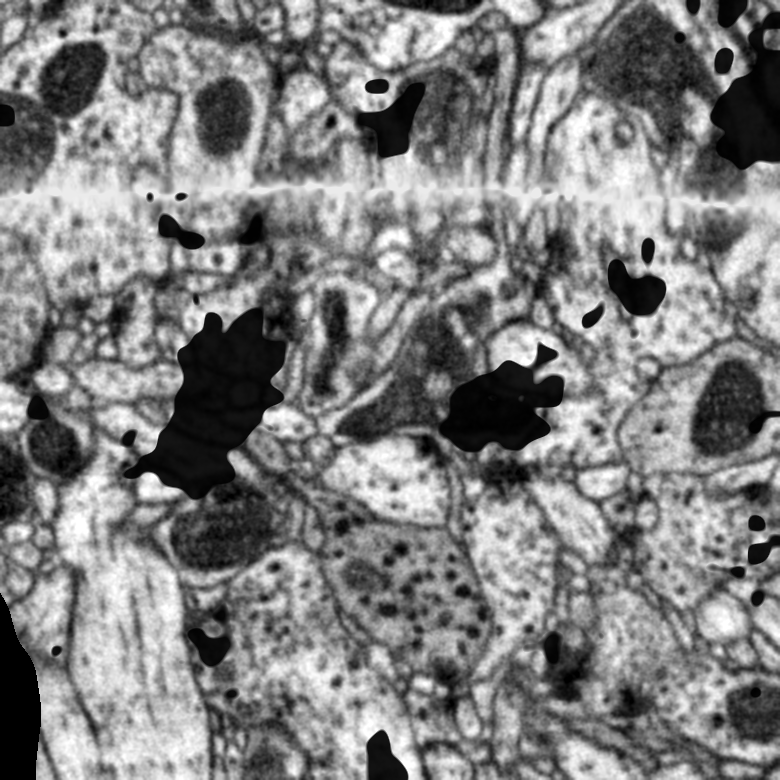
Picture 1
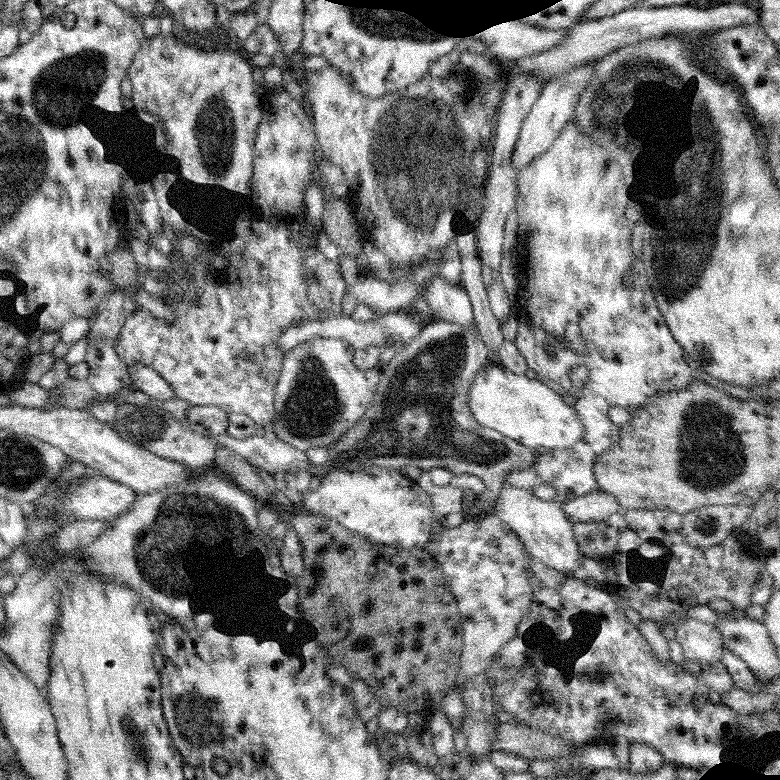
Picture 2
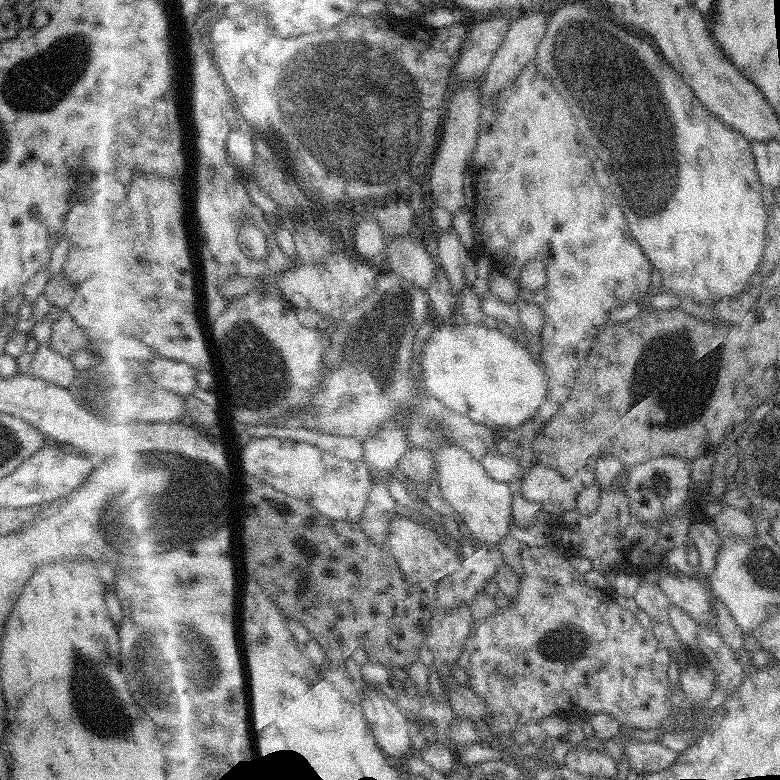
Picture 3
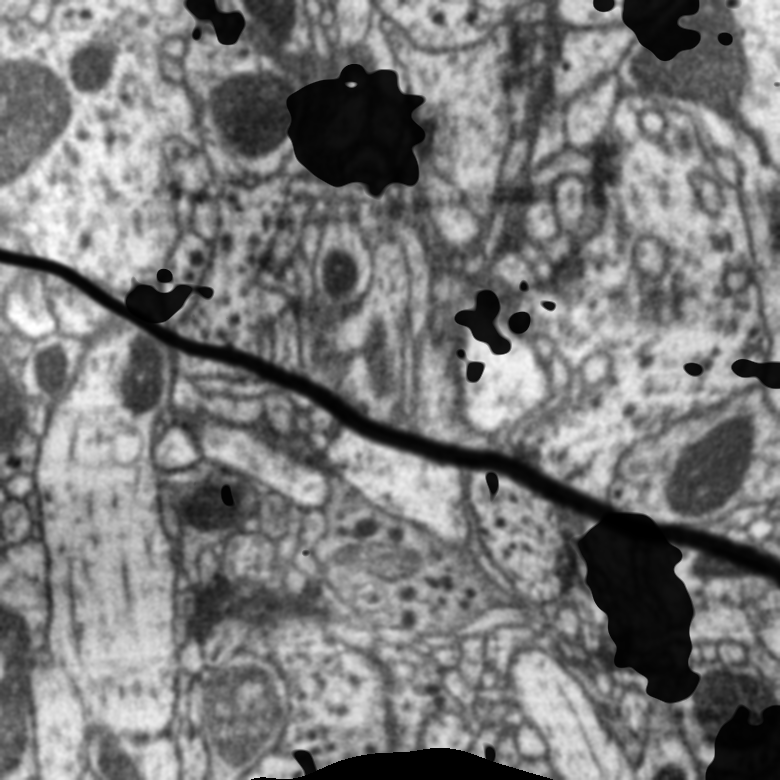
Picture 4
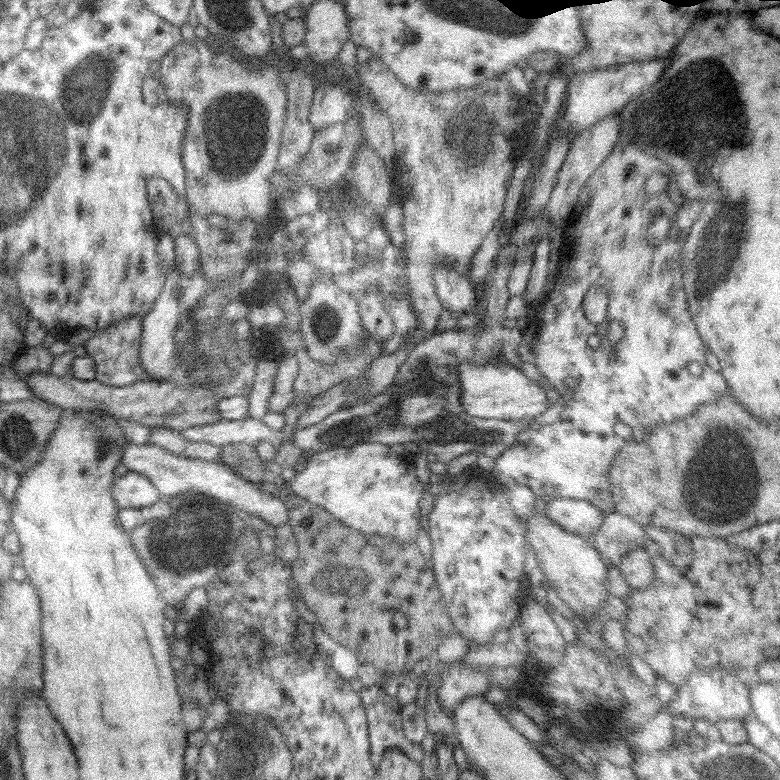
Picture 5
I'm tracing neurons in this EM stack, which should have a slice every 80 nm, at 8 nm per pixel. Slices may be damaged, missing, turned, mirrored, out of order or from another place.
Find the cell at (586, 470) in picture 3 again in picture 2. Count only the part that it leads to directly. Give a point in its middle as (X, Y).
(597, 541)

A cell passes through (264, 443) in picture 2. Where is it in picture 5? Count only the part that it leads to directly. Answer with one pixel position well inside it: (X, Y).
(244, 430)

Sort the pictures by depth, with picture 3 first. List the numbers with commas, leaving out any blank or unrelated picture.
3, 2, 1, 5, 4

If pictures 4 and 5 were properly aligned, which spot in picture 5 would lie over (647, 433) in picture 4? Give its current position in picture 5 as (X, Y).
(639, 446)

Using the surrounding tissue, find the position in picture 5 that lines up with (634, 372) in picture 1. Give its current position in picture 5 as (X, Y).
(619, 411)

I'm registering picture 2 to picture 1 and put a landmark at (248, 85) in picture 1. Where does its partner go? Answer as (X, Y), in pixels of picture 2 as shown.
(236, 120)

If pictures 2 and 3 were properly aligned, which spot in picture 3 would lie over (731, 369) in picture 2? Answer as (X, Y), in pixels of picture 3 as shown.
(703, 302)

